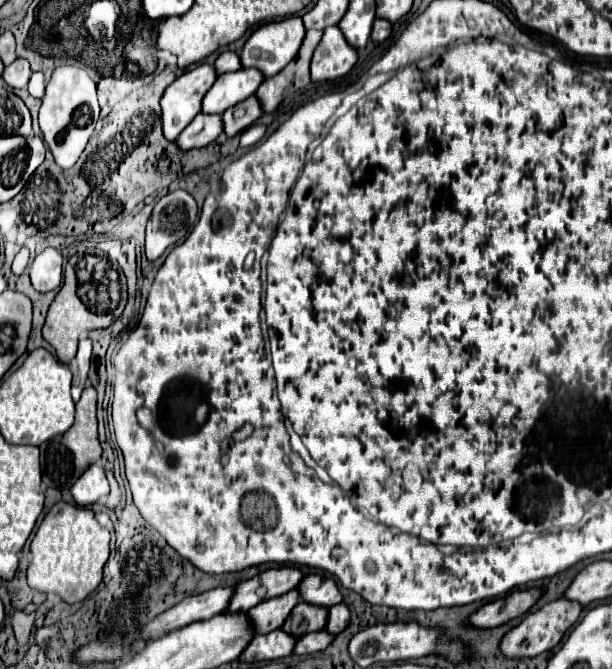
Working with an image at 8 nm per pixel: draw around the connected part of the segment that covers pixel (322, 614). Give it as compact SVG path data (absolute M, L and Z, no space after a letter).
M302 601L294 607L294 611L290 611L288 619L282 625L282 631L286 631L288 635L294 635L294 637L302 637L306 633L324 629L326 617L328 617L328 609L314 607L314 605L308 605Z

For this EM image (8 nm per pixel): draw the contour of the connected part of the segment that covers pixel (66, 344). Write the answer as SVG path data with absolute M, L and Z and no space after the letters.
M68 263L66 269L64 269L64 281L62 281L62 287L56 295L56 299L52 301L50 309L48 309L48 315L46 315L46 321L44 321L44 327L42 327L42 335L44 339L54 347L56 351L56 357L62 361L62 363L70 363L76 355L76 345L78 345L78 335L86 329L104 329L108 325L114 323L114 315L112 313L104 313L104 315L98 315L98 313L92 313L84 303L82 299L78 297L78 279L76 279L76 265L74 263Z

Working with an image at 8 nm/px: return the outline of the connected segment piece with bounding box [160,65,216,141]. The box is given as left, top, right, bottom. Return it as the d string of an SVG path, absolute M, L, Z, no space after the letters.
M198 65L166 87L160 99L162 133L166 135L166 139L174 141L182 133L182 129L200 113L200 101L214 85L214 81L214 67Z

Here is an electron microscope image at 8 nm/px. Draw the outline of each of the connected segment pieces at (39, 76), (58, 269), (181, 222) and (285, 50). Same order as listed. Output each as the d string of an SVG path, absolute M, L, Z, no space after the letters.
M33 73L28 83L29 93L36 98L42 98L45 93L45 87L46 82L43 73Z
M44 249L30 265L30 281L36 291L46 293L60 285L62 281L62 255L58 249Z
M182 189L162 197L146 227L146 257L156 261L164 251L176 243L182 243L192 231L198 217L198 205L194 197Z
M288 17L288 19L282 19L282 21L272 21L272 23L266 23L262 27L258 27L246 41L244 49L242 49L242 55L240 55L240 63L244 69L258 69L262 71L264 79L270 79L272 75L280 73L298 53L300 49L300 43L304 39L304 25L302 25L302 19L300 17Z

